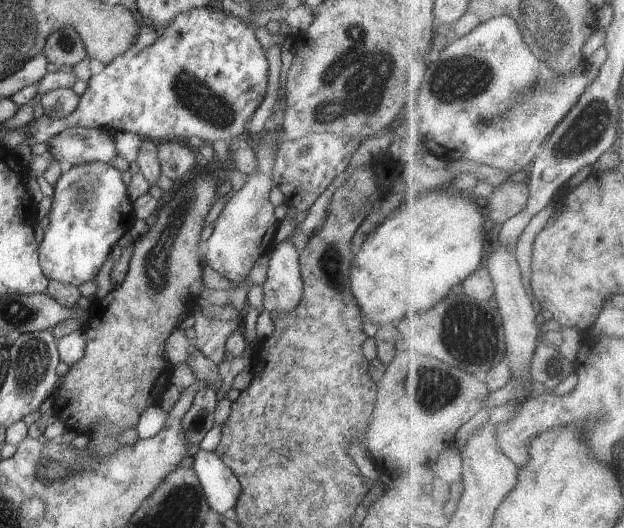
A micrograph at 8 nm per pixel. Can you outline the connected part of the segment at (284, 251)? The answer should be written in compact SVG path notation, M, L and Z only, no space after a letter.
M289 236L270 252L268 275L263 282L264 310L289 312L301 300L304 282L299 255Z

